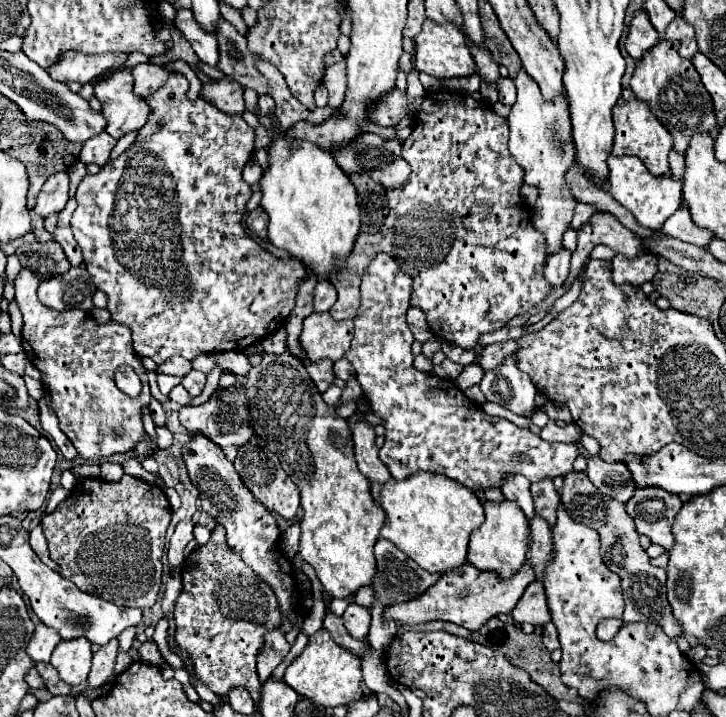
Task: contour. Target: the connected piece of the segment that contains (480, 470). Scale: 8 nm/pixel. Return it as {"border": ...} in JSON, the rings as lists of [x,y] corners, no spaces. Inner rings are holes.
{"border":[[[378,254],[372,264],[366,268],[362,280],[362,302],[354,316],[354,338],[350,350],[344,358],[352,364],[360,388],[370,402],[370,408],[376,416],[384,420],[386,442],[380,448],[380,460],[388,466],[392,478],[404,480],[416,472],[434,472],[444,474],[472,492],[484,492],[488,488],[500,488],[502,480],[514,474],[526,476],[532,484],[540,480],[554,480],[556,476],[566,476],[572,470],[572,462],[578,456],[574,444],[544,442],[532,432],[520,432],[506,418],[490,416],[480,406],[470,402],[452,380],[438,378],[436,374],[426,374],[414,368],[414,354],[410,350],[414,334],[406,324],[406,310],[410,306],[412,294],[412,276],[400,270],[398,262],[388,254]]]}

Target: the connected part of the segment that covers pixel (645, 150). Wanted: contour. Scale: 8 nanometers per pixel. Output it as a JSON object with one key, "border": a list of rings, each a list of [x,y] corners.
{"border":[[[630,100],[624,104],[616,104],[612,114],[614,114],[614,126],[616,126],[612,154],[614,156],[624,156],[624,154],[638,156],[652,174],[656,174],[656,176],[668,174],[668,154],[672,150],[672,136],[656,120],[656,116],[650,112],[648,104],[642,100]]]}

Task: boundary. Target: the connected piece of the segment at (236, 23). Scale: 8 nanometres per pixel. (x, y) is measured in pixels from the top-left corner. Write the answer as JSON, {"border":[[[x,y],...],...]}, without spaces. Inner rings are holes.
{"border":[[[220,4],[220,12],[222,12],[222,18],[228,20],[228,22],[230,22],[230,24],[240,32],[240,34],[246,34],[246,32],[248,32],[248,26],[244,24],[240,12],[236,12],[234,8],[228,8],[226,4]]]}

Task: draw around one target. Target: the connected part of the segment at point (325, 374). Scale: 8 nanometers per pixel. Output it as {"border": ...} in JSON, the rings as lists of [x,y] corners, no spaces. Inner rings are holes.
{"border":[[[318,360],[314,364],[308,364],[308,374],[314,380],[314,384],[318,386],[320,394],[332,384],[334,380],[334,372],[332,372],[332,360]]]}

